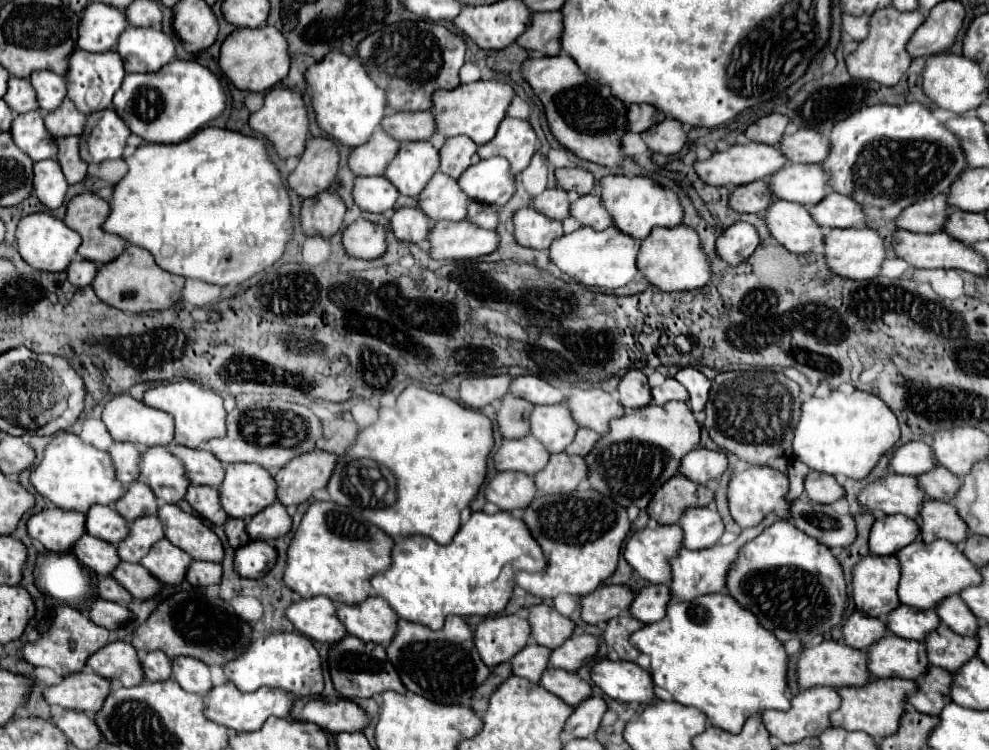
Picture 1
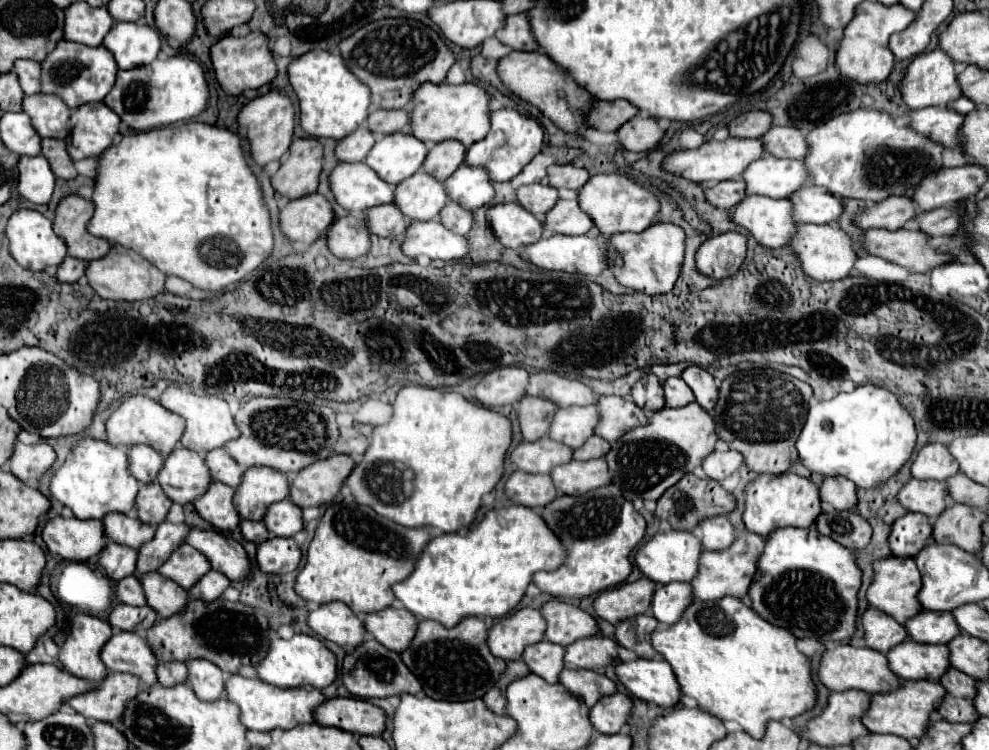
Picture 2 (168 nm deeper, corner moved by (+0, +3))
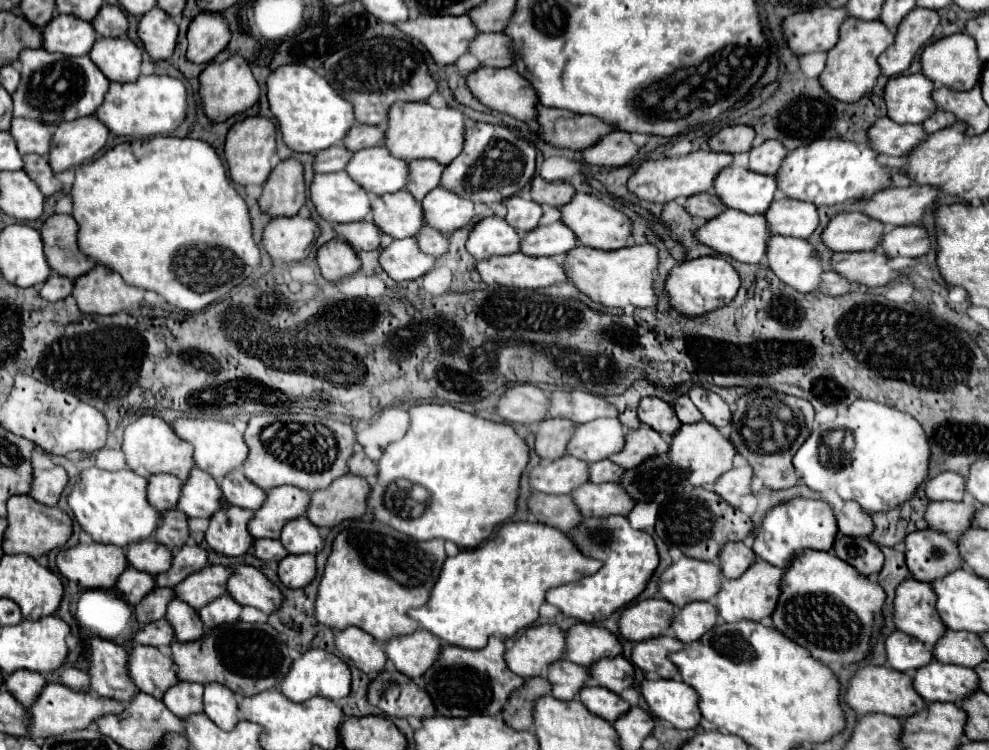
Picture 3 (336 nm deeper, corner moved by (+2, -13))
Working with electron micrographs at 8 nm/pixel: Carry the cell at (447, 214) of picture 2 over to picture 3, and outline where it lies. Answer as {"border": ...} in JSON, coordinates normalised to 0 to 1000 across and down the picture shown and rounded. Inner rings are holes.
{"border":[[[429,299],[425,304],[425,309],[421,312],[421,320],[431,339],[447,341],[449,336],[453,336],[453,315],[447,309],[441,309],[441,304],[437,304],[435,299]]]}

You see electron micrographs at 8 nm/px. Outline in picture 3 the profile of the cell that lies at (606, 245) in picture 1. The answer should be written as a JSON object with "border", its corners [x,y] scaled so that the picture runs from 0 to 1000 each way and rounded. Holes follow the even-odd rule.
{"border":[[[516,339],[516,341],[497,341],[495,347],[483,349],[481,360],[485,371],[499,381],[518,381],[518,384],[550,384],[558,379],[572,376],[574,368],[570,365],[570,355],[564,352],[560,344],[542,344],[532,339]]]}

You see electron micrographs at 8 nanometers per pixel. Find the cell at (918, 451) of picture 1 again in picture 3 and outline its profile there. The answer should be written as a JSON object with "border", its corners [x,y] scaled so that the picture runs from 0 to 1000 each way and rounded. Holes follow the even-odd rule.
{"border":[[[952,629],[940,640],[936,640],[936,661],[938,667],[963,667],[971,669],[975,661],[977,640],[967,629]]]}

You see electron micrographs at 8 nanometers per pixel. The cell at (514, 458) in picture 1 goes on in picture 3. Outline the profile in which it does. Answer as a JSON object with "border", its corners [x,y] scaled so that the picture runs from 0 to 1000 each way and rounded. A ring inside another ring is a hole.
{"border":[[[568,608],[568,613],[548,613],[536,627],[534,643],[544,656],[576,659],[595,643],[595,619],[578,608]]]}

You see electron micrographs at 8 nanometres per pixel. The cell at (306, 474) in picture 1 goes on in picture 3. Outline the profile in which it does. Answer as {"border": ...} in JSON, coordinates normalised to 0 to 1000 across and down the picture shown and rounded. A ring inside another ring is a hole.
{"border":[[[350,632],[340,637],[330,653],[320,653],[313,659],[313,675],[309,691],[317,701],[336,704],[346,693],[360,691],[370,680],[370,661],[374,648],[368,637]]]}

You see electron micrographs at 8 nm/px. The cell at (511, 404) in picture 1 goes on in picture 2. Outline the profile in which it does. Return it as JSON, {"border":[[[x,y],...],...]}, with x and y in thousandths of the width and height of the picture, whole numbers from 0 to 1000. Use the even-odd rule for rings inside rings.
{"border":[[[530,528],[530,533],[524,539],[524,557],[526,557],[526,571],[528,581],[534,589],[546,587],[548,581],[554,579],[556,573],[556,560],[560,549],[564,547],[562,539],[550,531],[540,531],[540,528]]]}

